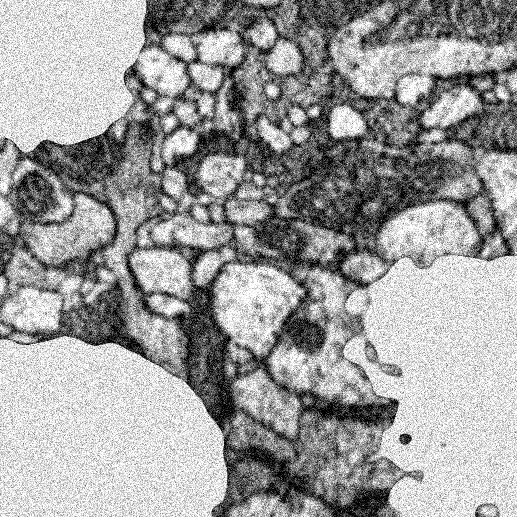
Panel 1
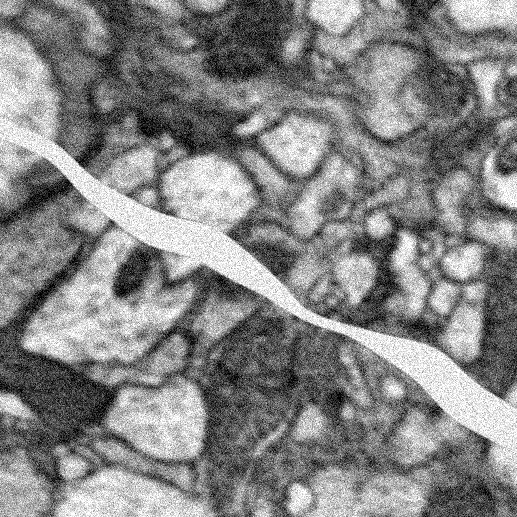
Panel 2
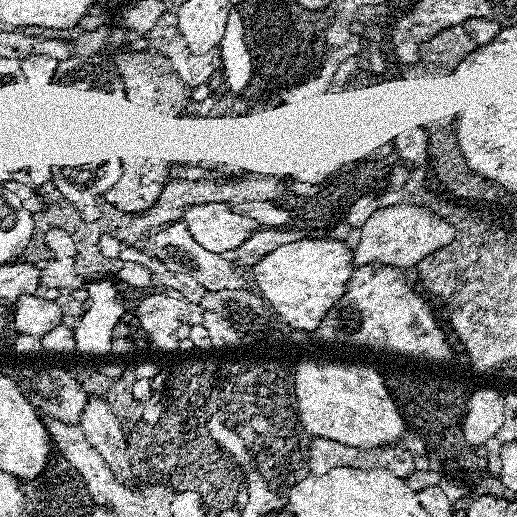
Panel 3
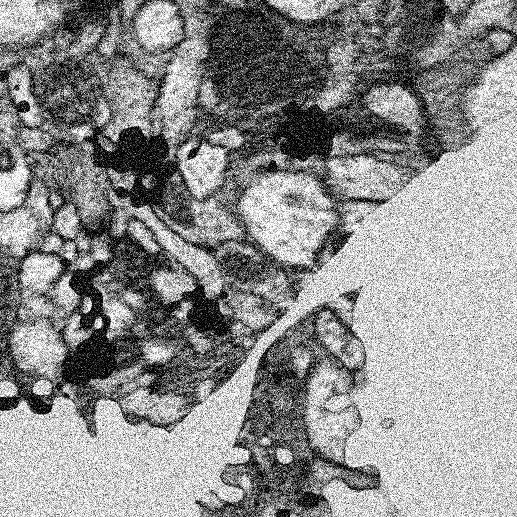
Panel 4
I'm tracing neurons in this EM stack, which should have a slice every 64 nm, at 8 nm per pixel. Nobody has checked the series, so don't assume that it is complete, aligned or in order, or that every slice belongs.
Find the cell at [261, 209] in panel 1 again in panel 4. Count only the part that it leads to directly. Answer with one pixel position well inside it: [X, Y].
[249, 309]

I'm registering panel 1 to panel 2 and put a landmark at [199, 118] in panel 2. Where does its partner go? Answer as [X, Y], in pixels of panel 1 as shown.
[200, 358]

